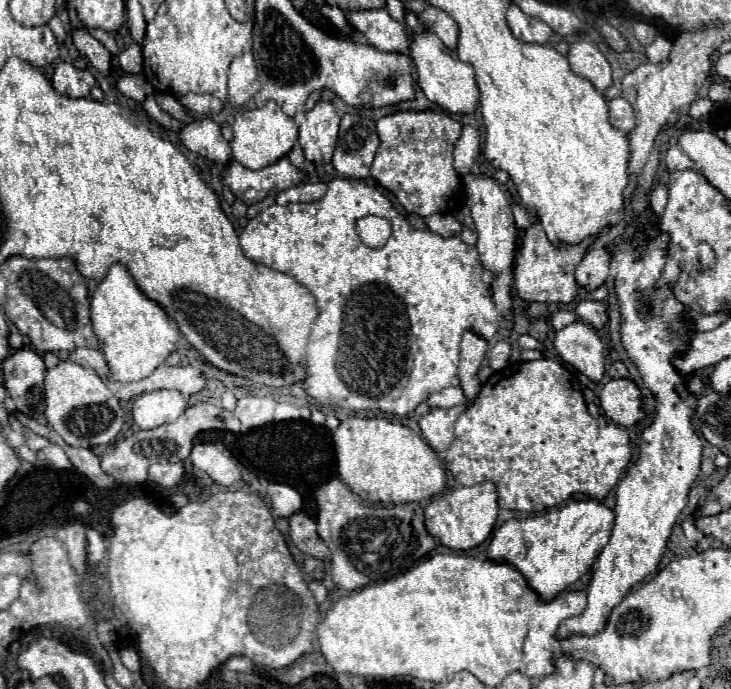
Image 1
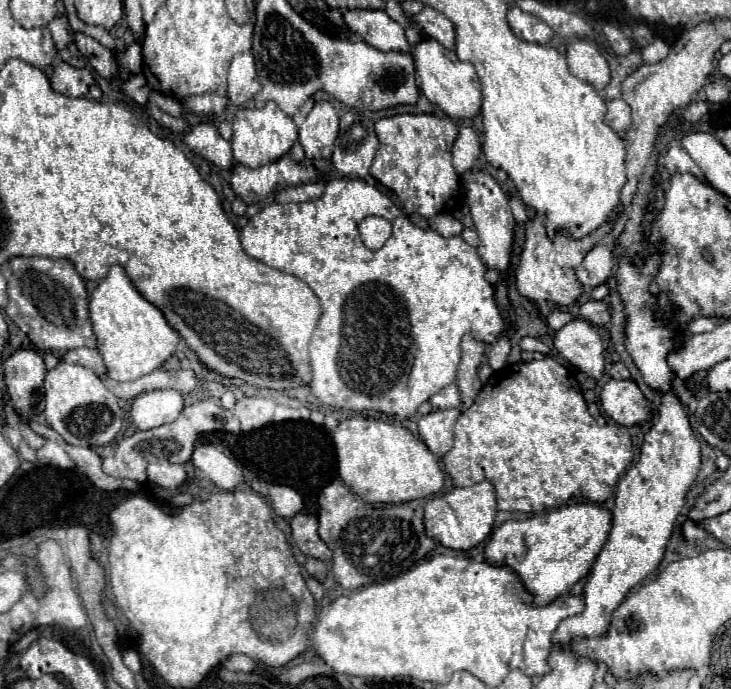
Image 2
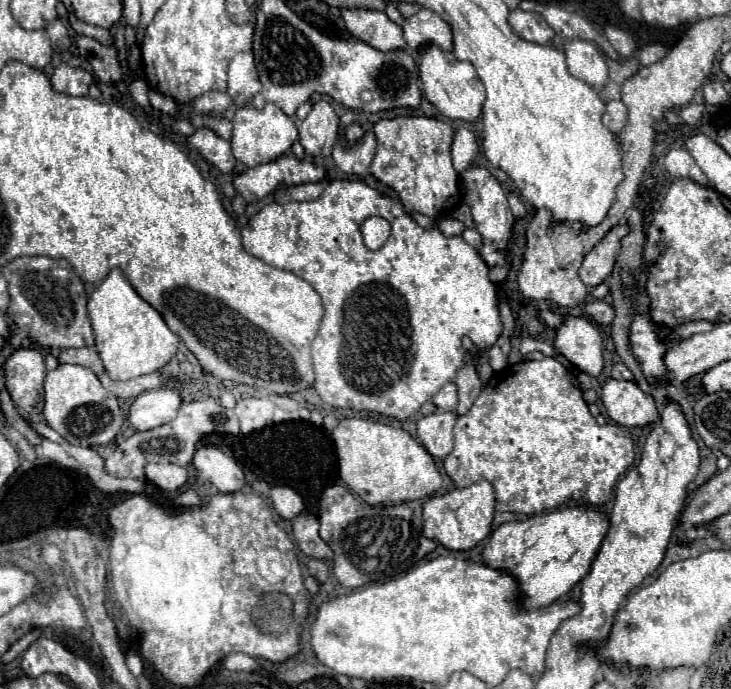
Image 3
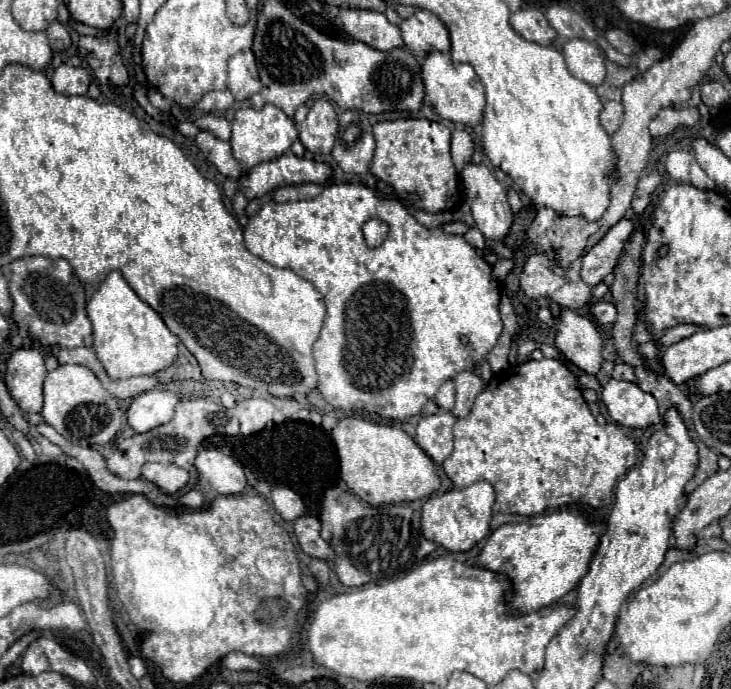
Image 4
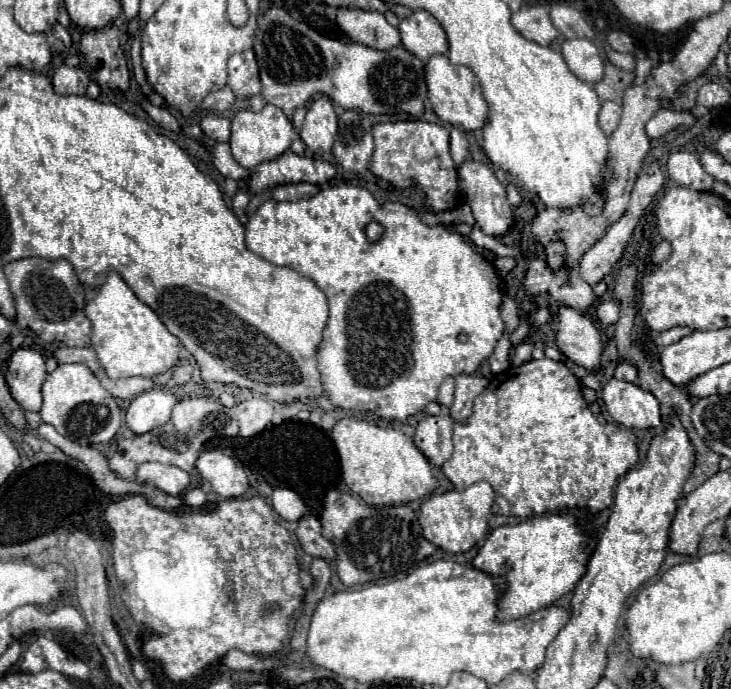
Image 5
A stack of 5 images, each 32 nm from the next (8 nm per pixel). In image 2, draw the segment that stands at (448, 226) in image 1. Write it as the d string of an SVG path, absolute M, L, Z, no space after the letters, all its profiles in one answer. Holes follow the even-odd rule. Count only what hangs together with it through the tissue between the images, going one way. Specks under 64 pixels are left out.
M436 214L428 220L428 224L432 230L436 230L440 236L446 236L446 238L460 236L460 232L464 230L464 226L456 218L452 218L450 214Z

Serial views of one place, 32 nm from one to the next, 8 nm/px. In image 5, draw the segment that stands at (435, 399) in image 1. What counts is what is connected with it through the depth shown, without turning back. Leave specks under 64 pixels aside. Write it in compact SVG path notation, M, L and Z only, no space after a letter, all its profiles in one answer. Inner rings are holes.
M446 378L438 390L438 398L436 402L442 406L442 408L450 408L452 402L454 402L454 378Z

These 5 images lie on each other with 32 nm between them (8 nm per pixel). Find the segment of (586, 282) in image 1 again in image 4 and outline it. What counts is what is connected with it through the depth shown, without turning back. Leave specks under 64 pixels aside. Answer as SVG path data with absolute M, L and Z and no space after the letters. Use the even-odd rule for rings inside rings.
M624 218L620 220L616 226L612 226L606 236L582 258L582 270L580 270L580 278L588 284L588 286L596 286L600 284L616 266L618 256L622 252L622 244L624 240L630 236L630 232L634 230L634 224Z

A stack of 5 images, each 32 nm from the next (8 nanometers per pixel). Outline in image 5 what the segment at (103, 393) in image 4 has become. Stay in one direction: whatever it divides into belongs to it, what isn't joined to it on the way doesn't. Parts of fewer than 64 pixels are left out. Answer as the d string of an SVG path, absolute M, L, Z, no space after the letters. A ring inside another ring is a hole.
M60 364L54 372L48 374L42 386L42 396L42 422L52 424L62 436L80 446L110 442L120 430L122 414L114 396L102 388L98 378L84 364Z

